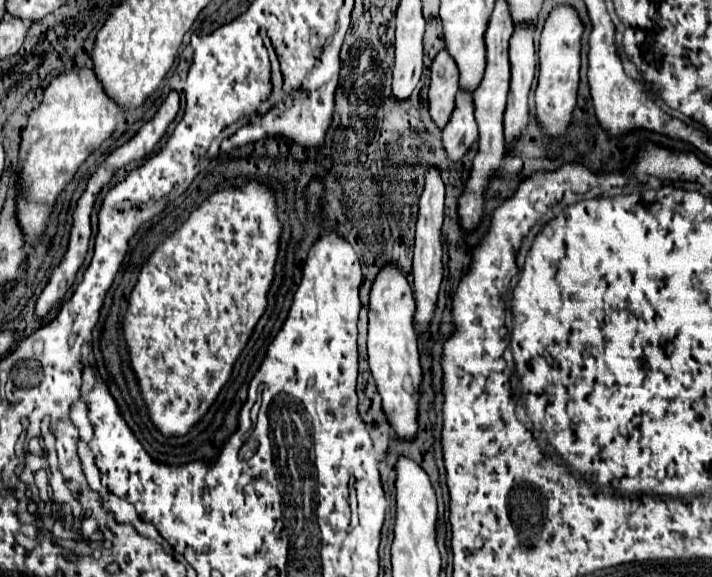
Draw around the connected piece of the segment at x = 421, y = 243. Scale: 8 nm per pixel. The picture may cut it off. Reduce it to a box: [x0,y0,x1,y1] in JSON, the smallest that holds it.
[414,166,444,332]

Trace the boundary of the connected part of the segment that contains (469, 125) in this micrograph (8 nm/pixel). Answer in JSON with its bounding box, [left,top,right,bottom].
[442,88,478,162]

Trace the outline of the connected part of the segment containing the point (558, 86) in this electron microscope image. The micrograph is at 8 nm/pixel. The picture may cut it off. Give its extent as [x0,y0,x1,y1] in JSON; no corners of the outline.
[536,4,584,136]

